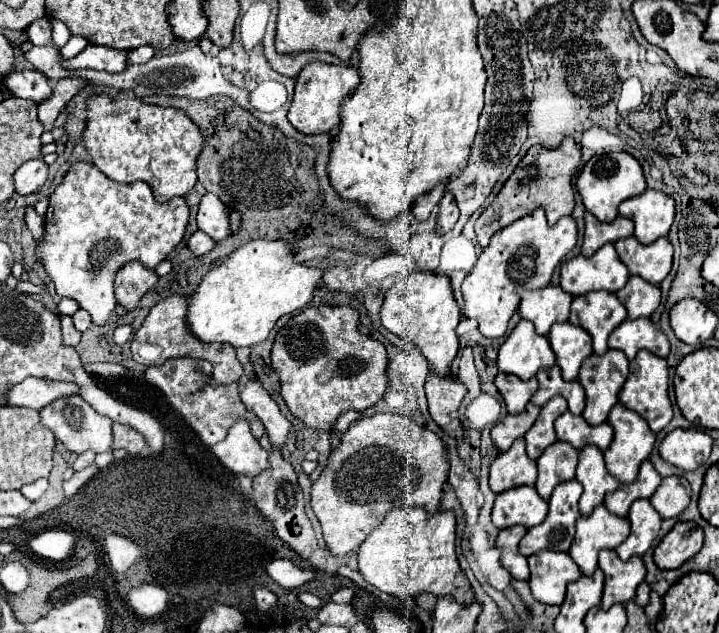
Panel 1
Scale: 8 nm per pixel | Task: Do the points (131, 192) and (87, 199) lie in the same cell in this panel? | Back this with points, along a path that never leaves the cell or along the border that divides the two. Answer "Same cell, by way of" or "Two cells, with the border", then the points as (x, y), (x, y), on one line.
Same cell, by way of (114, 188), (98, 209)

